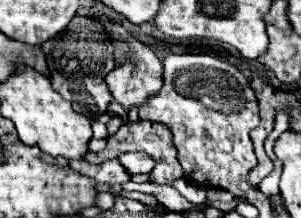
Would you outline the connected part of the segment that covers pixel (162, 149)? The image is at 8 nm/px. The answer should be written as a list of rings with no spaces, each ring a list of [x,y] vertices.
[[[136,120],[136,122],[124,122],[120,126],[120,130],[108,138],[108,144],[102,152],[88,152],[84,158],[86,162],[90,164],[102,164],[106,160],[112,160],[112,158],[118,158],[120,154],[124,152],[132,152],[132,150],[140,150],[140,152],[146,152],[150,158],[154,158],[154,168],[150,172],[150,182],[152,184],[158,184],[158,186],[172,186],[174,180],[182,178],[184,172],[182,172],[182,166],[178,164],[176,160],[176,148],[172,146],[172,136],[170,136],[170,130],[166,128],[166,124],[160,124],[160,122],[148,122],[148,120]]]

